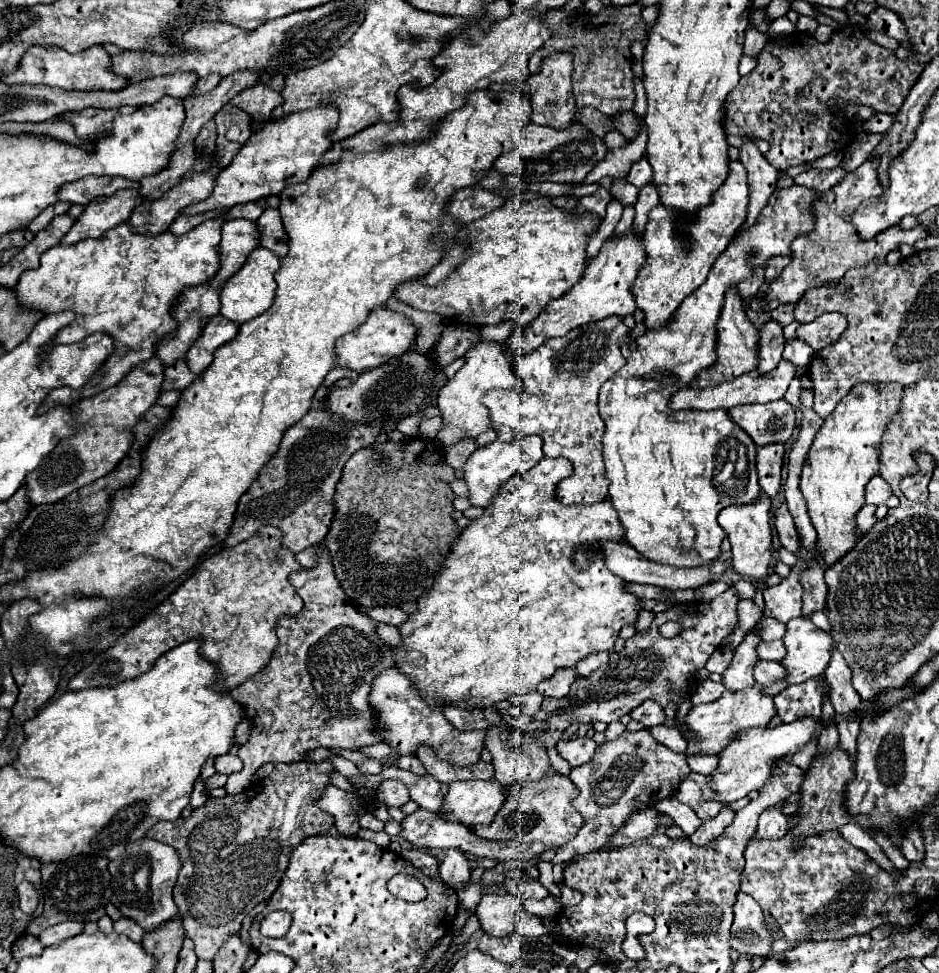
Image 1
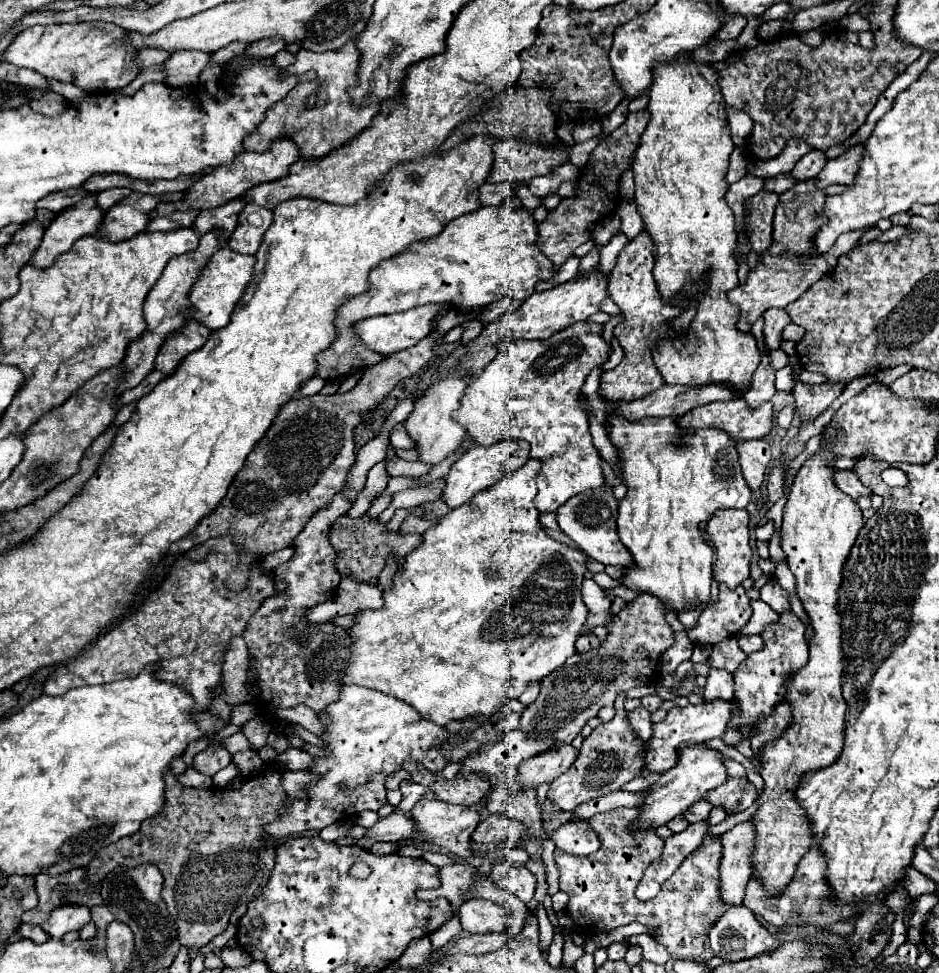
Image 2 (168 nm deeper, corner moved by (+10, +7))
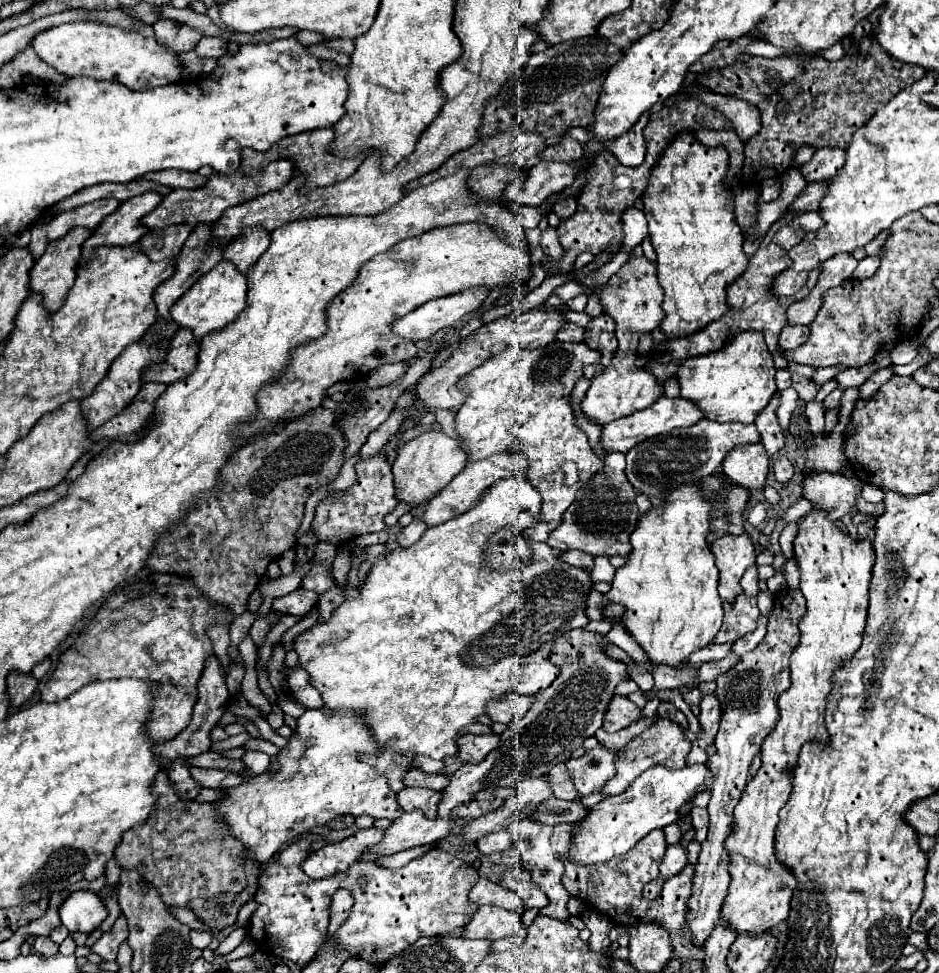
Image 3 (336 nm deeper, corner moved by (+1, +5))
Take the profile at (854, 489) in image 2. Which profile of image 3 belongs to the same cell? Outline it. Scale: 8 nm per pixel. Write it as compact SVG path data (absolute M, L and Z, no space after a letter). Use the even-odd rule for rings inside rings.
M811 470L803 480L803 498L809 500L815 510L827 514L827 518L839 520L843 514L851 512L861 488L863 482L859 478Z

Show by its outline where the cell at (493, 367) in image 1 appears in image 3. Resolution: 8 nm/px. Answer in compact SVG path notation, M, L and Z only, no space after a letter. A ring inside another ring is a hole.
M423 432L419 438L405 442L399 448L395 462L391 464L397 502L407 502L413 510L415 506L423 504L423 500L431 500L465 468L465 462L467 454L459 450L459 442L443 432Z

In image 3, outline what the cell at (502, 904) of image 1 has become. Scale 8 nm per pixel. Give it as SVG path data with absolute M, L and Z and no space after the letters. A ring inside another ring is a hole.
M479 906L477 912L471 916L471 924L463 928L465 938L485 938L485 940L499 940L507 938L513 932L513 924L517 922L517 914L495 908L495 906Z

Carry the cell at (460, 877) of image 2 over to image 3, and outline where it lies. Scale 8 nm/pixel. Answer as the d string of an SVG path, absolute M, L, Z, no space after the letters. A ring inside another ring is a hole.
M479 878L477 884L471 888L469 892L469 900L475 902L477 906L499 906L499 908L505 908L505 910L511 910L519 916L523 916L525 912L525 906L523 902L519 900L519 896L515 896L511 890L503 888L501 884L493 884L485 878Z

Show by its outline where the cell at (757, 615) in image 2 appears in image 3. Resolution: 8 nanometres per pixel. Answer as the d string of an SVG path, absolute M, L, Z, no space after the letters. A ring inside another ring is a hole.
M763 590L757 594L757 604L759 604L759 610L763 616L767 616L767 612L771 612L773 608L773 594L769 590Z

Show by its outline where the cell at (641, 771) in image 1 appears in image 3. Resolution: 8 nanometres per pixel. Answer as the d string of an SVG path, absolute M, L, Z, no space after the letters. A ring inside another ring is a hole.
M597 746L585 752L581 758L567 760L567 768L575 782L579 798L591 792L599 792L603 784L615 776L615 758L617 754L613 750Z

